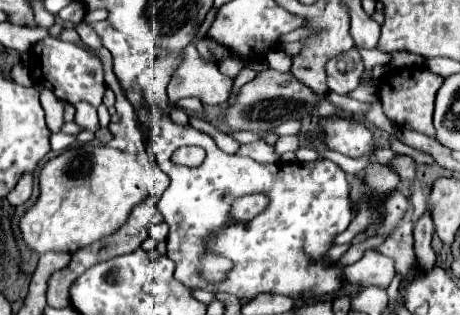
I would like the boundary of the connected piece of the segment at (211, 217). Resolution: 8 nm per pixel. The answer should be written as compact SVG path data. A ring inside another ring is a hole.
M107 19L105 21L93 21L93 23L89 23L89 27L95 29L101 43L113 53L115 75L117 75L121 87L127 91L127 99L135 107L137 119L141 121L141 125L145 127L145 131L151 137L159 167L171 177L171 185L159 201L159 211L163 215L163 221L169 225L167 257L173 259L177 265L175 267L175 279L181 281L189 289L203 289L203 291L211 291L211 293L229 293L229 295L247 297L247 299L255 299L259 293L277 293L277 295L287 295L291 299L339 299L339 297L353 299L359 293L359 289L351 289L345 283L345 277L343 277L345 267L335 263L335 261L327 261L327 251L333 247L333 237L339 235L341 231L345 231L349 221L353 219L347 173L341 167L337 167L333 161L327 161L327 159L317 159L311 163L271 163L271 165L265 165L265 163L257 163L249 157L223 153L207 133L197 131L189 125L181 127L181 125L173 123L169 117L163 117L163 115L159 115L153 109L143 105L145 101L143 101L141 91L135 91L131 87L133 79L143 69L145 55L147 55L147 51L143 49L141 43L137 43L135 39L127 37L125 33L113 29ZM183 145L201 145L207 151L205 161L199 167L175 165L171 161L171 155L177 147L183 147ZM259 191L265 191L269 195L267 209L245 225L231 225L231 227L223 229L223 223L229 217L231 203L241 195L259 193ZM213 231L217 231L217 239L213 241L215 251L233 261L233 269L231 269L229 277L221 283L207 283L201 277L197 277L197 263L199 263L199 255L203 251L203 241Z

